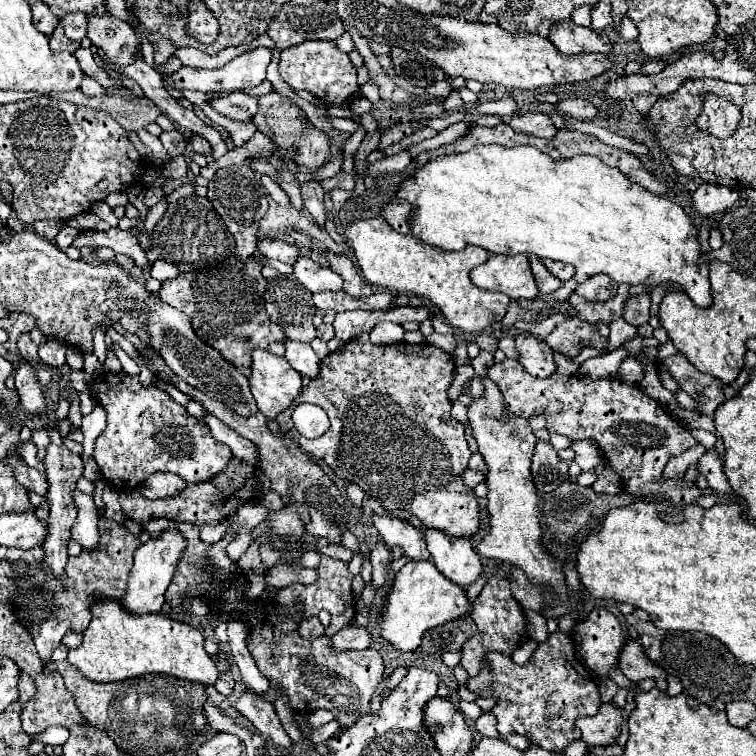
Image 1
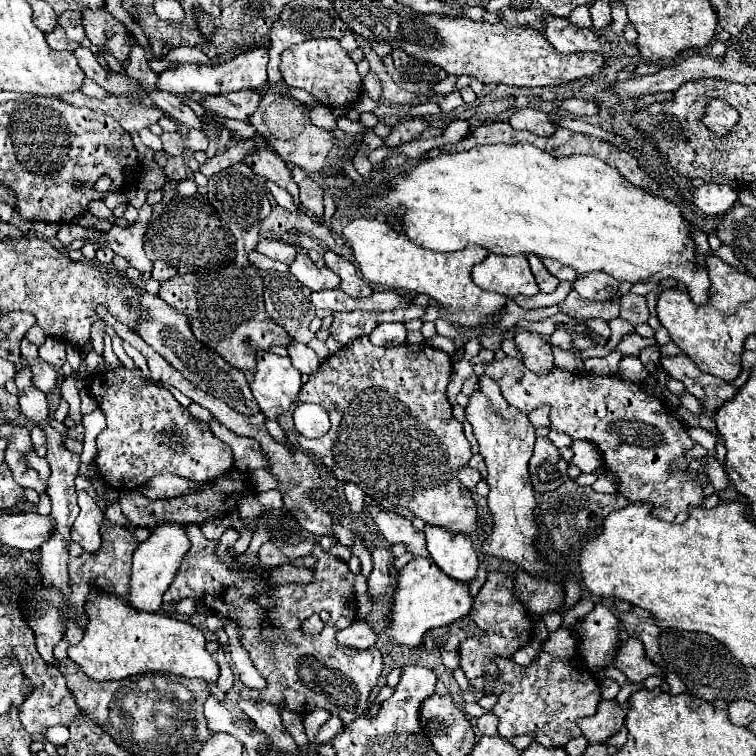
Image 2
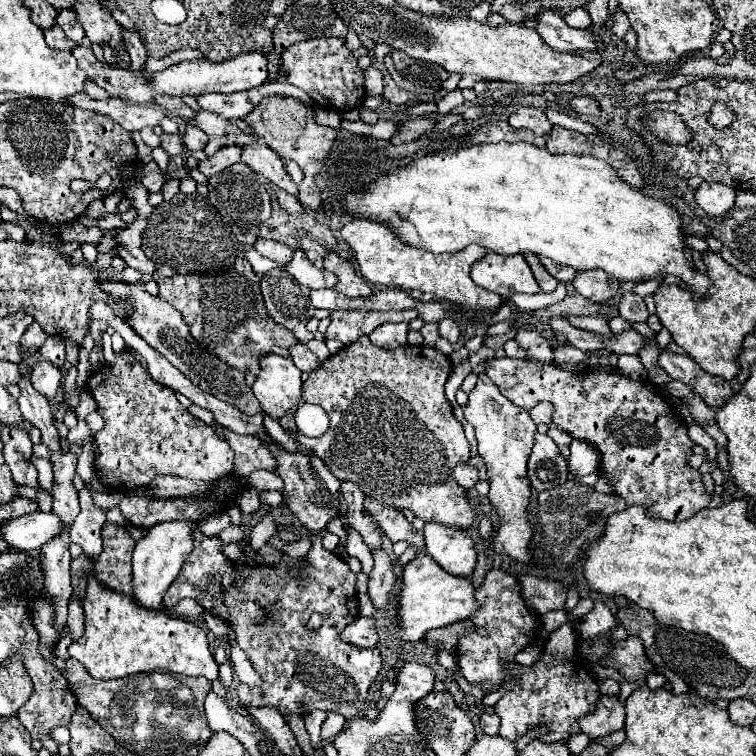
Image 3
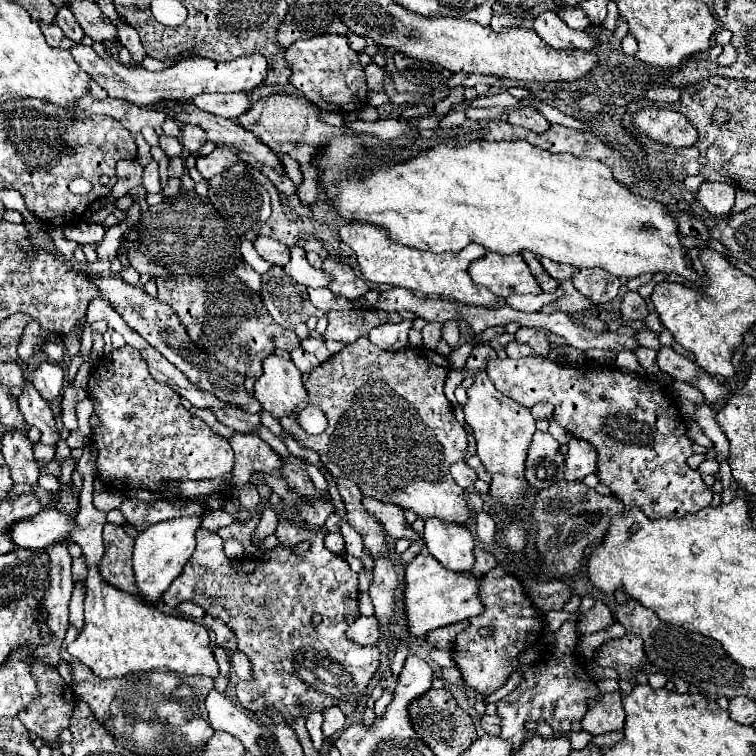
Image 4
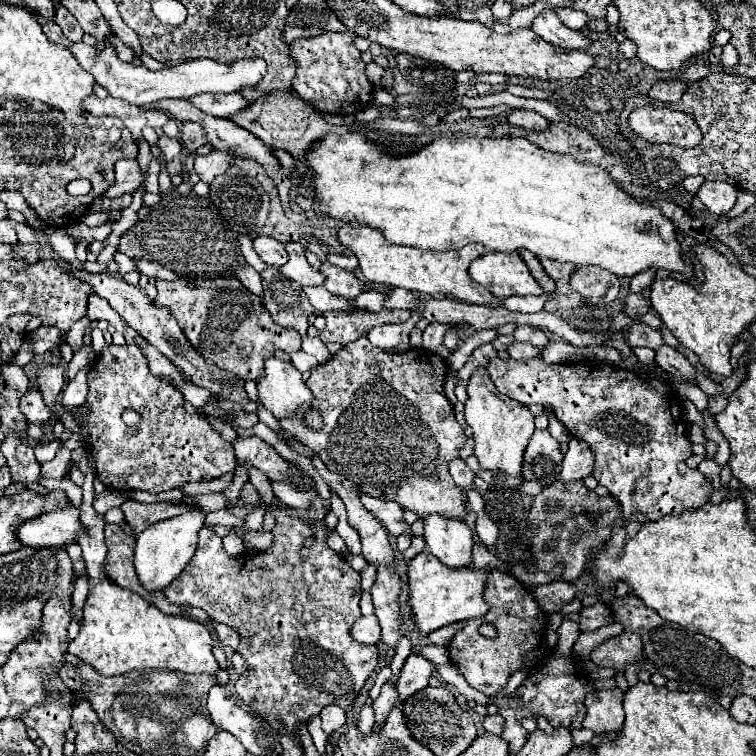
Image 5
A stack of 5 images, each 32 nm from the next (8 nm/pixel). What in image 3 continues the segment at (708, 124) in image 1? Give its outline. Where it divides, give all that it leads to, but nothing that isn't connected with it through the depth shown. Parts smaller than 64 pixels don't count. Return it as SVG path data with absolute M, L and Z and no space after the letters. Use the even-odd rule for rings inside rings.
M714 104L708 122L716 128L724 128L724 126L730 126L734 122L734 114L724 104Z

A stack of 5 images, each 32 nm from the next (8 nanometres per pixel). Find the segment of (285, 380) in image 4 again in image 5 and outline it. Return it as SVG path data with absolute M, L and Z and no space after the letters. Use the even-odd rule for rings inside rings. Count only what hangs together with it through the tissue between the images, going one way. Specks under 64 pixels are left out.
M274 356L266 360L266 376L258 380L258 396L266 406L266 410L270 410L278 420L292 418L312 406L312 392L304 384L302 374L290 362L282 362Z

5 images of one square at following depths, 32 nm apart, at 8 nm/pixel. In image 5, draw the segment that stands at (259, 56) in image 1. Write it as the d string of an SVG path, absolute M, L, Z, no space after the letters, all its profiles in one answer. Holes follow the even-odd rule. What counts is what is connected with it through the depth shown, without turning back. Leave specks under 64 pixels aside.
M74 42L70 46L70 52L76 56L80 66L86 72L90 72L96 78L96 82L110 92L110 96L128 100L130 104L136 104L136 106L156 102L162 98L184 98L186 100L202 92L238 92L242 86L254 86L256 82L260 82L260 78L266 72L266 62L262 58L238 60L230 66L208 60L208 58L198 58L198 60L188 60L184 64L178 64L174 68L162 68L154 72L142 64L122 62L112 44L106 44L104 50L98 50L84 42Z

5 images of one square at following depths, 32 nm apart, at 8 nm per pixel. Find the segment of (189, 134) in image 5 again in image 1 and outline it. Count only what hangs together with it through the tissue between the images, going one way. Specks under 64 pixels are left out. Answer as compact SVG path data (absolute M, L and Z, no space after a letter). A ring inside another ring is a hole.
M192 134L188 138L188 142L190 142L190 146L192 146L194 152L200 152L200 154L208 154L210 152L210 144L202 136L198 136L198 134Z

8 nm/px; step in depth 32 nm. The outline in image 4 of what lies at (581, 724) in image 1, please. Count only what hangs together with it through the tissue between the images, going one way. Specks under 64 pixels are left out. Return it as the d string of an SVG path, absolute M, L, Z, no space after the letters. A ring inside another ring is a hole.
M622 692L602 694L588 700L588 714L582 718L582 728L594 736L622 730L624 726L624 708Z

